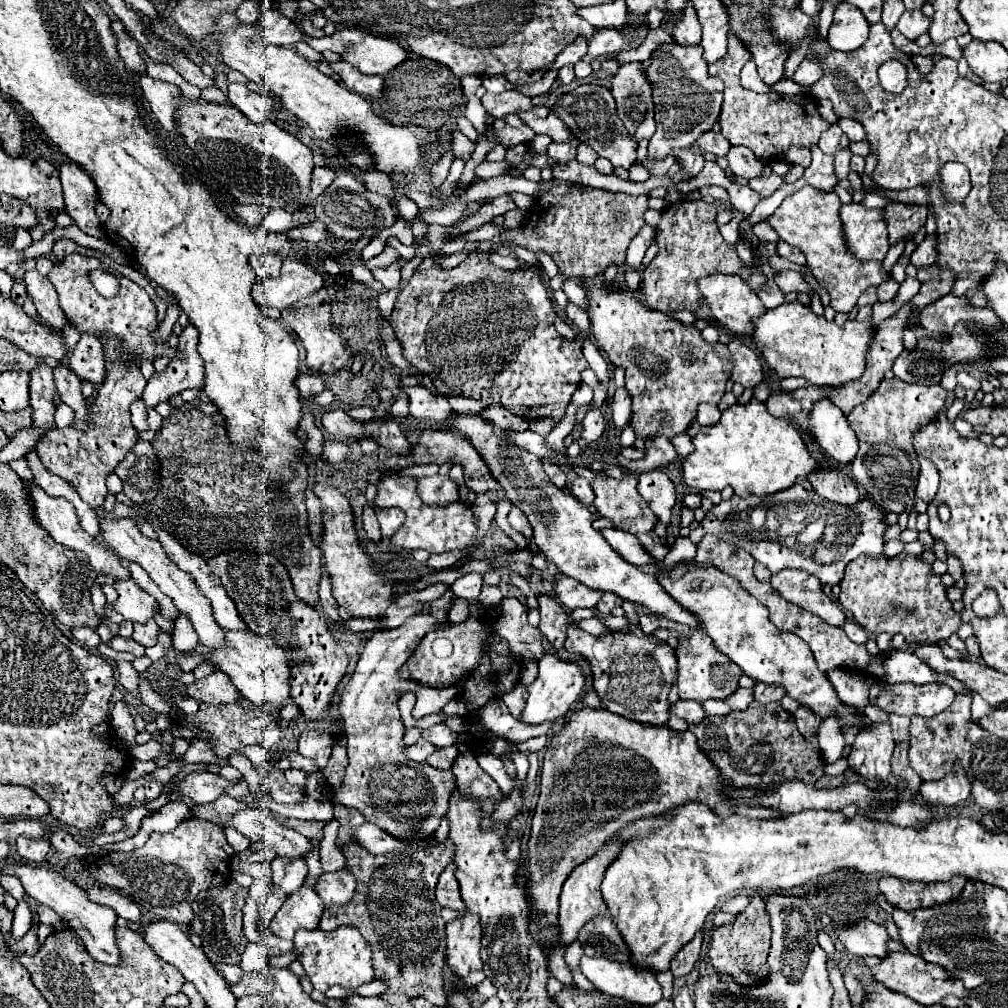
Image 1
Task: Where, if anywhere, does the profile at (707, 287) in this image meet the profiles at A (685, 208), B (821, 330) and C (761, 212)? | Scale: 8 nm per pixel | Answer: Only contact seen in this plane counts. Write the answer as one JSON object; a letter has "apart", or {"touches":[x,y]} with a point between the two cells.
{"A":{"touches":[715,274]},"B":{"touches":[754,321]},"C":"apart"}

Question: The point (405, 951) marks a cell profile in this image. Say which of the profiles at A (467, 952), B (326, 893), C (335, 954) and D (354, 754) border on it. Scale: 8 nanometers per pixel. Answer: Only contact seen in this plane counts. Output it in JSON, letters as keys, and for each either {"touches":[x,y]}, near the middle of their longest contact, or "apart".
{"A":{"touches":[445,939]},"B":{"touches":[354,891]},"C":{"touches":[367,943]},"D":{"touches":[440,822]}}

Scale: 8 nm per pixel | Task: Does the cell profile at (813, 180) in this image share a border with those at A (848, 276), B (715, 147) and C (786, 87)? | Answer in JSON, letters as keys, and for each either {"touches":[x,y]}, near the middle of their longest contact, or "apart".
{"A":{"touches":[815,188]},"B":"apart","C":"apart"}

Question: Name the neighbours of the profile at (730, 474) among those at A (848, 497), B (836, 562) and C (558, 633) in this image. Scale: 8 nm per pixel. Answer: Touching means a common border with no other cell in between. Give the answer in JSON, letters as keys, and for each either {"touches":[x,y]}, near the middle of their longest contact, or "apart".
{"A":{"touches":[813,472]},"B":{"touches":[763,496]},"C":"apart"}

